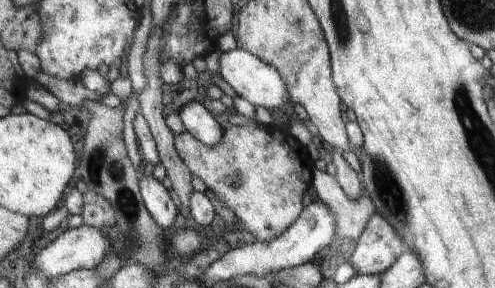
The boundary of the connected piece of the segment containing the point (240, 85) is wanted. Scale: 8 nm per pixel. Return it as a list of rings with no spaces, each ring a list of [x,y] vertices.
[[[242,48],[222,52],[219,57],[219,66],[218,72],[226,83],[234,88],[238,96],[250,101],[256,108],[263,107],[270,110],[279,107],[285,109],[291,102],[280,74],[274,67],[264,63],[264,60],[252,55],[252,52],[244,51]]]

